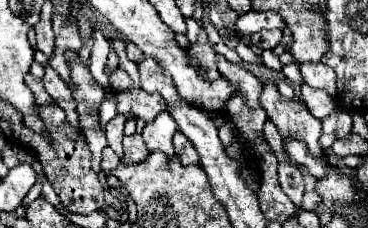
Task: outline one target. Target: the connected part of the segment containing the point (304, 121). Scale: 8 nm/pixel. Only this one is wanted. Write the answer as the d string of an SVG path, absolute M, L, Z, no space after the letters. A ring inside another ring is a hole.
M272 80L264 82L260 94L260 106L266 110L268 118L276 124L284 138L304 140L312 156L322 158L324 150L318 142L322 132L322 122L314 118L300 100L286 100Z

